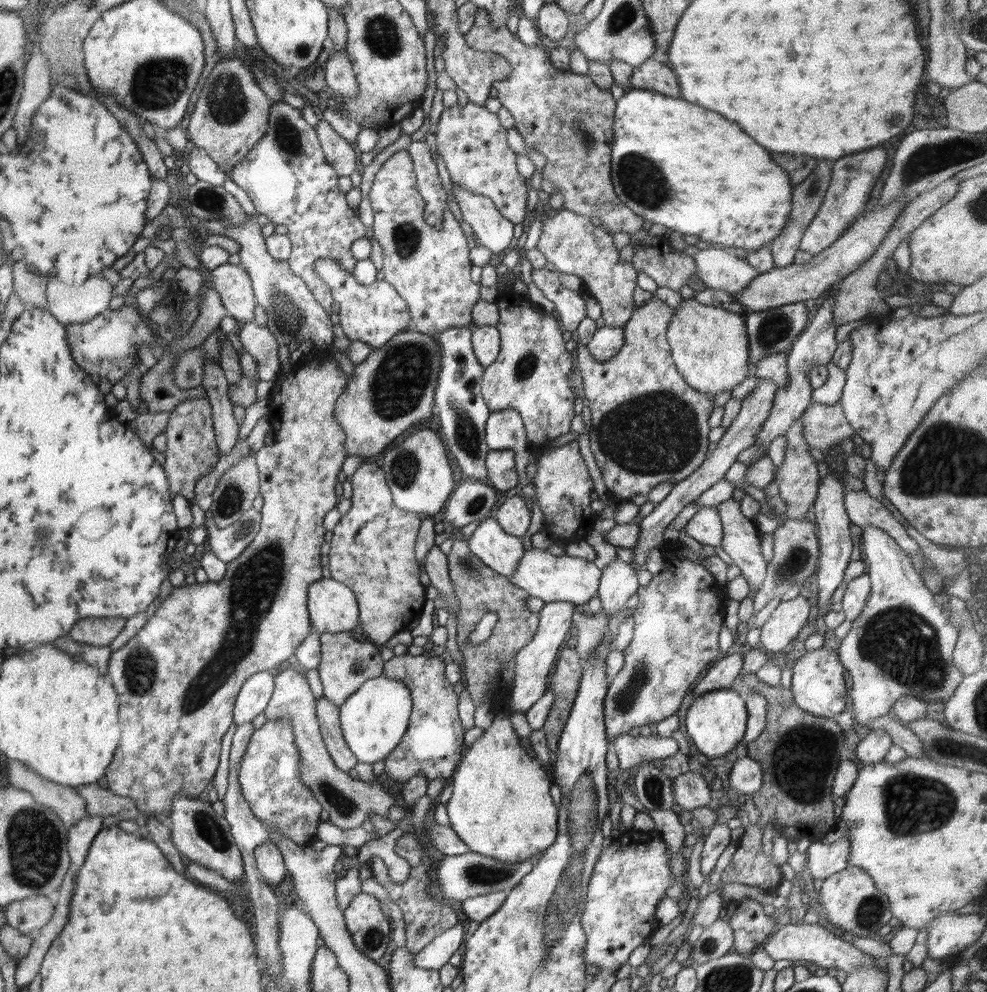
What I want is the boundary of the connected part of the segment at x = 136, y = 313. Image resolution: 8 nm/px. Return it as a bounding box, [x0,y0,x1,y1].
[66,305,155,384]

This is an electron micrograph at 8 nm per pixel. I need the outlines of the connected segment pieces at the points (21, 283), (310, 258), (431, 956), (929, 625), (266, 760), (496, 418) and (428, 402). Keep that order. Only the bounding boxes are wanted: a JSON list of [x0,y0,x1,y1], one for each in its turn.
[[13,261,47,307],[229,101,368,314],[413,922,466,970],[834,524,963,724],[239,718,323,845],[485,409,532,488],[334,329,442,456]]

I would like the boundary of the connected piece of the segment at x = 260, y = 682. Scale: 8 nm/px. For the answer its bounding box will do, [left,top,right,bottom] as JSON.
[233,670,276,729]

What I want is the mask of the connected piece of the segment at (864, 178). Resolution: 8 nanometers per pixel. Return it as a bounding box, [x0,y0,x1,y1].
[799,148,888,254]

